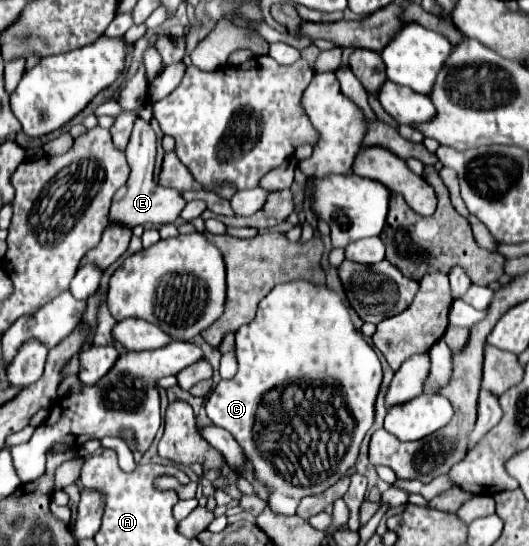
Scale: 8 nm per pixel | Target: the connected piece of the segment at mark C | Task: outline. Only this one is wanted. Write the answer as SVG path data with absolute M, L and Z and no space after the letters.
M304 280L278 284L260 302L256 318L236 332L236 358L236 376L220 380L206 400L208 418L236 438L252 464L254 478L268 488L270 508L276 514L292 516L304 496L324 492L354 466L364 434L374 424L374 404L382 382L380 360L374 348L352 326L350 308L340 296L326 286L316 286Z

